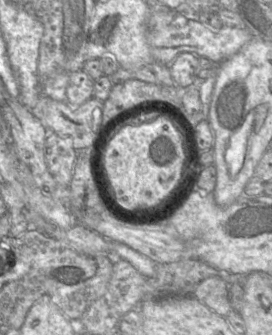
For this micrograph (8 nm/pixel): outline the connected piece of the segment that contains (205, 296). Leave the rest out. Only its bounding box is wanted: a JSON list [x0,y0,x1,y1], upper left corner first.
[192,277,232,317]

